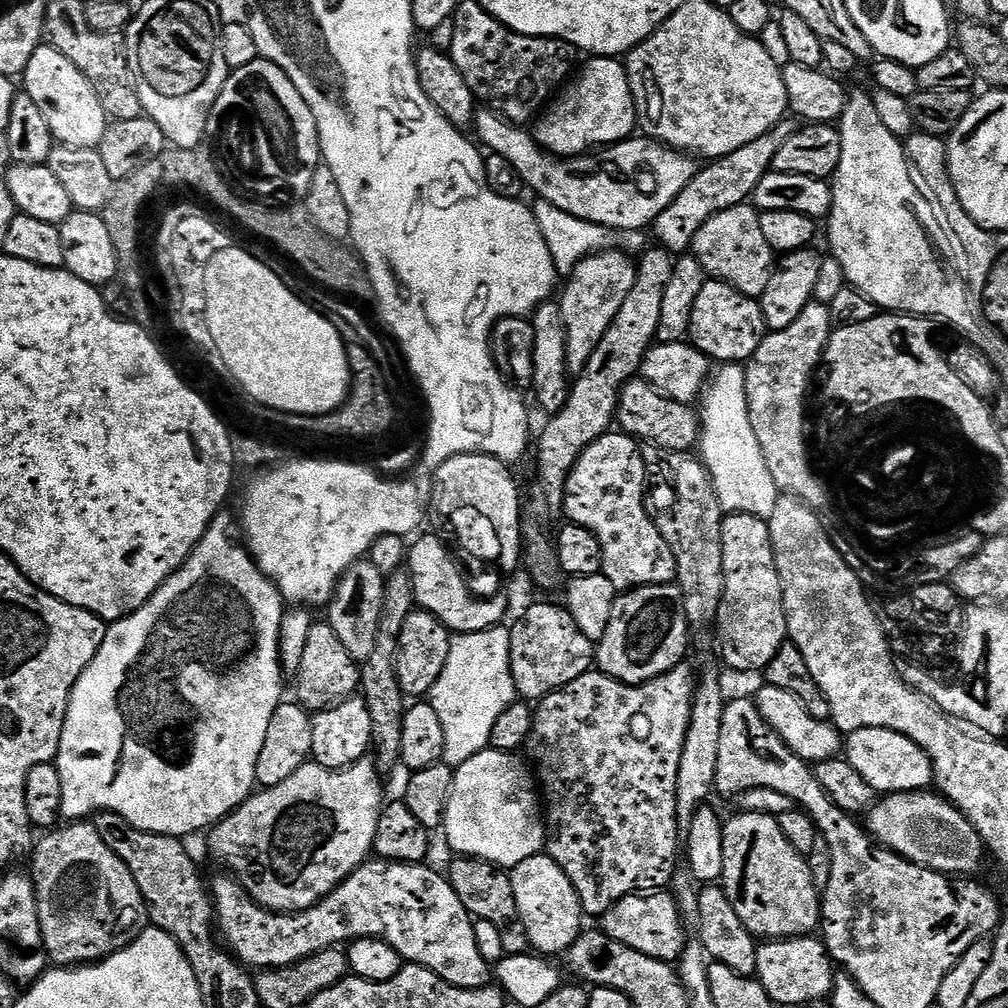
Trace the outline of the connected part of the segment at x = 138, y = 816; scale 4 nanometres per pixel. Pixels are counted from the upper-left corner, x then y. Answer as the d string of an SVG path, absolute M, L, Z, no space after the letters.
M224 514L217 515L184 565L173 576L166 578L161 588L138 611L107 625L98 654L90 662L90 666L86 666L72 691L68 703L68 721L64 724L60 752L54 761L62 778L60 814L65 821L80 822L102 812L113 812L126 818L126 822L138 826L138 830L188 838L191 832L203 833L229 816L257 787L258 756L262 754L266 732L270 730L271 719L282 703L283 696L280 695L284 692L286 673L280 663L280 631L286 601L276 583L253 560L252 553L237 540L232 540L232 532L228 529L228 520Z

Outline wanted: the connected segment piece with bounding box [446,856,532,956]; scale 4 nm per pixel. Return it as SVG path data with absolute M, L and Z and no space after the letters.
M460 856L446 872L448 881L462 898L462 902L476 920L494 922L502 934L502 944L507 955L517 956L532 948L530 934L526 934L526 922L518 912L518 898L514 898L514 886L511 875L498 864L489 860L476 860L472 856Z

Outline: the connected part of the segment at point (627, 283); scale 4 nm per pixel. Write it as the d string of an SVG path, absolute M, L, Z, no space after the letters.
M620 252L614 253L613 256L608 255L597 254L583 260L567 277L568 285L564 288L564 297L559 297L558 300L562 318L566 322L568 371L572 374L580 373L586 366L586 362L590 362L594 350L598 350L598 342L602 342L602 338L606 338L606 330L610 330L610 322L614 322L618 310L622 310L622 302L626 302L626 294L630 294L630 290L634 290L637 261L633 257L631 260L630 257L623 256Z

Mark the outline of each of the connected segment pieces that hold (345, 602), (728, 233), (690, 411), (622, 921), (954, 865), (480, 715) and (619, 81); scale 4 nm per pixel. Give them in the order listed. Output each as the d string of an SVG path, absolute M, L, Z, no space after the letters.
M371 559L359 560L356 564L349 566L348 571L341 576L340 582L336 585L336 590L333 592L332 599L326 608L326 611L328 611L327 624L339 634L342 642L350 650L352 657L358 662L368 660L370 654L374 654L374 646L378 646L378 630L382 622L382 608L386 598L385 579L382 570L378 570L378 566L374 566Z
M751 203L730 206L722 214L714 214L698 230L690 249L709 277L737 288L742 294L759 297L770 283L774 267L774 253L770 242L762 234L760 212Z
M637 378L631 380L620 392L620 405L616 411L616 418L623 431L641 442L649 440L650 443L664 448L665 453L691 453L702 436L702 420L697 409L696 412L694 409L692 404L669 400L650 382Z
M653 890L647 894L637 894L622 898L602 917L602 930L610 938L618 942L626 942L638 954L650 954L650 958L658 958L669 962L679 961L689 947L690 940L684 937L684 924L680 906L675 895L667 896L664 890Z
M932 790L893 792L881 800L881 804L873 803L867 813L866 827L885 848L936 872L976 874L979 870L986 853L984 839L951 800Z
M497 626L485 632L466 632L453 639L446 670L442 670L442 678L434 682L430 693L430 703L438 710L442 728L446 730L443 763L458 766L483 752L492 743L494 724L502 710L517 703L518 693L510 666L511 637L507 627Z
M592 58L589 61L581 70L580 77L578 72L575 79L559 93L560 100L559 96L553 99L535 121L536 140L545 152L551 152L553 156L583 156L601 146L629 139L635 133L632 131L638 128L638 105L632 97L627 67L616 58Z

